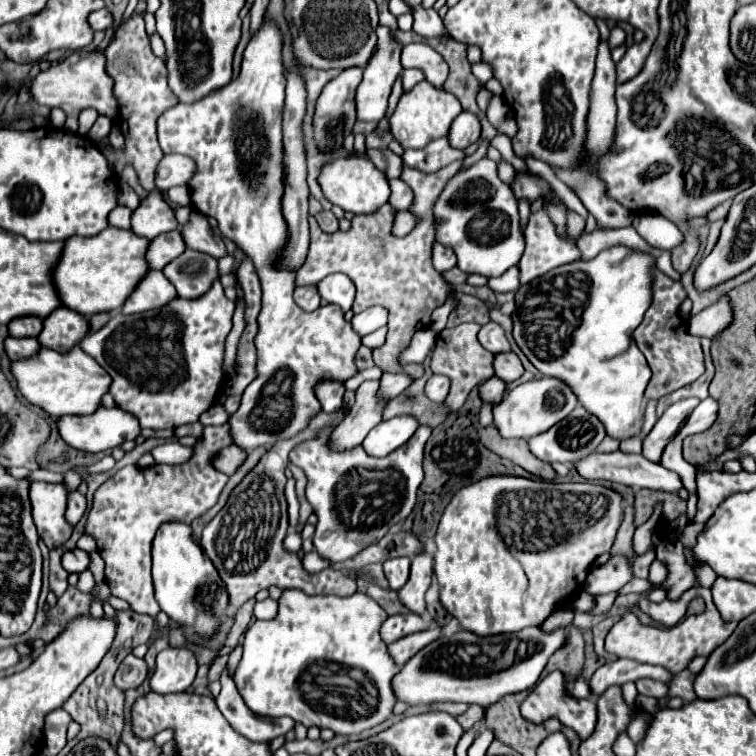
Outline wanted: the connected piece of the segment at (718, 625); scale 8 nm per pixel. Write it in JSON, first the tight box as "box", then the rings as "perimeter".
{"box":[606,587,736,673],"perimeter":[[[700,587],[698,595],[706,595],[706,611],[700,613],[700,615],[686,617],[684,621],[680,621],[674,627],[656,629],[656,627],[640,625],[640,621],[636,621],[634,617],[620,619],[610,629],[610,633],[606,635],[606,651],[616,655],[618,658],[634,659],[634,661],[640,661],[640,663],[660,665],[660,667],[664,667],[664,669],[668,669],[672,673],[678,673],[678,671],[686,669],[690,659],[696,657],[696,655],[708,657],[720,643],[724,643],[724,639],[728,639],[728,635],[732,635],[736,623],[722,621],[718,609],[712,603],[710,589]]]}

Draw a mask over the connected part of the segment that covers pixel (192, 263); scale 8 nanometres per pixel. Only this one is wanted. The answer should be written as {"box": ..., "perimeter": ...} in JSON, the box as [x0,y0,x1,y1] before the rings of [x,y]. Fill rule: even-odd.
{"box":[162,249,218,299],"perimeter":[[[186,249],[182,255],[172,259],[162,273],[176,287],[180,297],[196,299],[204,295],[218,277],[218,261],[200,251]]]}

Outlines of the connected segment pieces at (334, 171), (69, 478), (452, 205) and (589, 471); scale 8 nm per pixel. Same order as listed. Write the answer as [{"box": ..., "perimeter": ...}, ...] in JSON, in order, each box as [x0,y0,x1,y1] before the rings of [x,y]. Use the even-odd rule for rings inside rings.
[{"box":[318,155,390,215],"perimeter":[[[352,155],[352,157],[338,157],[338,159],[326,161],[322,171],[320,171],[320,175],[318,175],[318,183],[322,187],[324,197],[332,205],[338,205],[344,211],[352,211],[356,215],[376,211],[390,197],[390,185],[388,185],[386,175],[380,173],[370,159],[356,157],[356,155]]]},{"box":[30,471,82,549],"perimeter":[[[76,471],[66,473],[66,485],[42,483],[34,481],[30,485],[30,501],[32,501],[32,515],[38,527],[38,535],[48,549],[56,545],[64,545],[72,535],[72,525],[64,519],[66,511],[66,495],[70,489],[82,483],[82,475]]]},{"box":[434,157,524,277],"perimeter":[[[484,157],[448,179],[440,199],[434,203],[436,243],[450,247],[458,257],[458,269],[484,277],[500,277],[518,265],[524,253],[524,231],[520,227],[516,197],[500,177],[498,165]]]},{"box":[574,451,682,491],"perimeter":[[[614,451],[614,453],[592,453],[586,459],[578,461],[574,465],[574,469],[578,471],[578,475],[582,475],[584,479],[604,479],[604,481],[612,481],[612,483],[622,483],[628,487],[646,487],[646,489],[662,489],[662,491],[678,491],[682,487],[682,481],[676,473],[664,469],[662,465],[656,465],[648,459],[644,459],[642,455],[628,455],[622,451]]]}]

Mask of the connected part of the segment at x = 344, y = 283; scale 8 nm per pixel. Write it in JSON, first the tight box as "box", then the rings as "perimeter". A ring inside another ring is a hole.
{"box":[318,273,356,311],"perimeter":[[[334,273],[334,275],[324,277],[324,279],[318,283],[318,293],[320,293],[322,301],[334,303],[334,305],[338,305],[342,311],[350,311],[350,307],[352,307],[352,303],[354,303],[356,287],[354,287],[354,283],[352,283],[346,275]]]}

